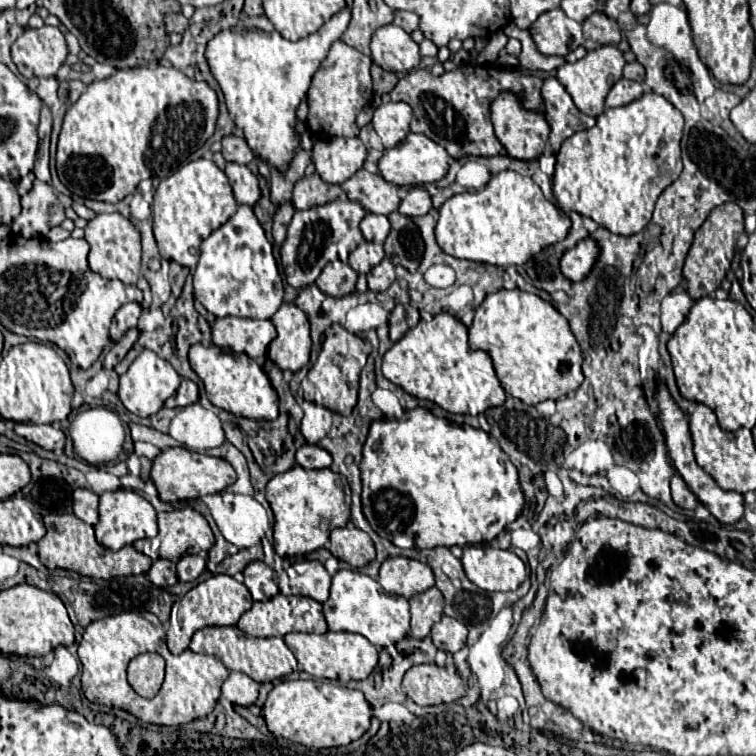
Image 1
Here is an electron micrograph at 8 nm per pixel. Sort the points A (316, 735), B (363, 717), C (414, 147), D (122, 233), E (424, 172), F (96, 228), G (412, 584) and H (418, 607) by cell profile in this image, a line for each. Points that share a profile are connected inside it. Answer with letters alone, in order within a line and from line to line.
A B
C E
D F
G
H

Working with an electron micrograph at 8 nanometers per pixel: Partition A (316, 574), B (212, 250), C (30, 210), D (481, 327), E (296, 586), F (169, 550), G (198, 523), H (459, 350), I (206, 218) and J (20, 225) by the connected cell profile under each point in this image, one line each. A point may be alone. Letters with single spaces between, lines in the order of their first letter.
A E
B
C J
D
F G
H
I

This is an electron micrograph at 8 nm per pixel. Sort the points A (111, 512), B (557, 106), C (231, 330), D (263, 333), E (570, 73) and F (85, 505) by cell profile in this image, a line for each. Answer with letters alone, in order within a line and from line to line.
A
B
C D
E
F

